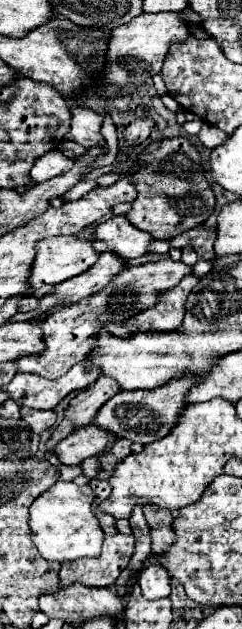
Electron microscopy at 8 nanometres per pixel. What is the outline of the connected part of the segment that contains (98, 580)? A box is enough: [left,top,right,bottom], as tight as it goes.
[59,533,135,587]

